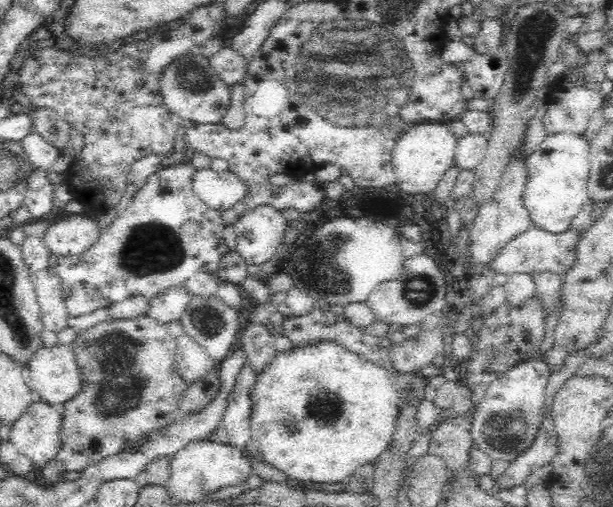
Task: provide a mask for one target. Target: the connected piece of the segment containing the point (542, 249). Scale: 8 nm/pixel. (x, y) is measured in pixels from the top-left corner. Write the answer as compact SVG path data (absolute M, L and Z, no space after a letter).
M533 225L507 242L491 259L487 267L497 274L508 275L515 272L534 273L535 270L553 270L563 276L563 273L573 266L574 246L579 240L577 234L576 230L565 230L563 233L551 234Z

